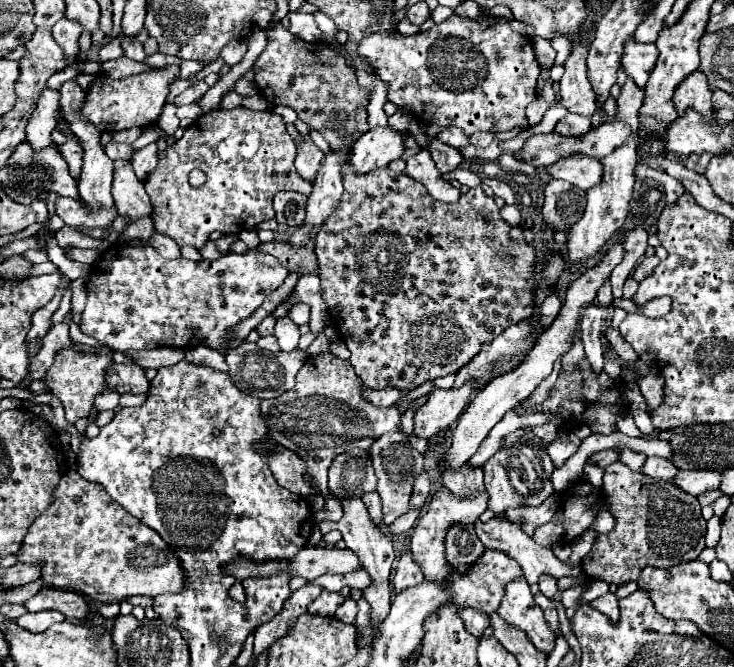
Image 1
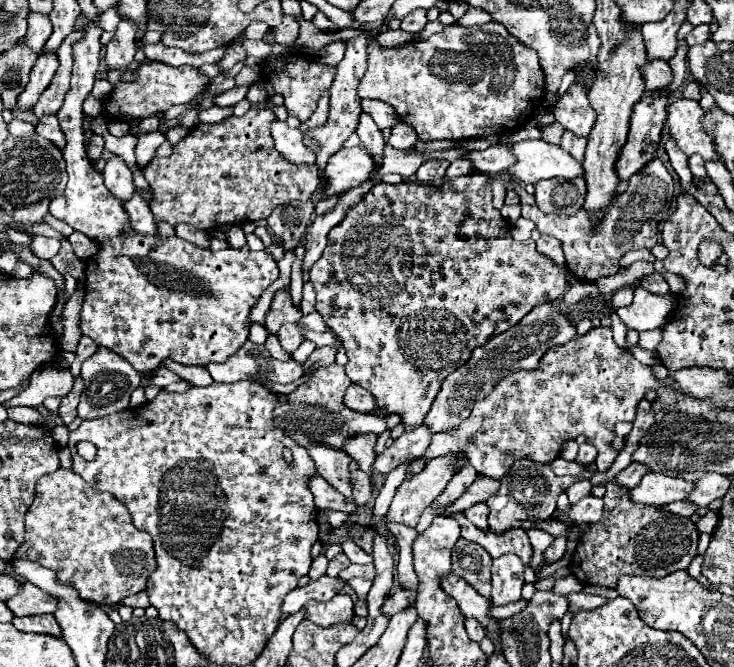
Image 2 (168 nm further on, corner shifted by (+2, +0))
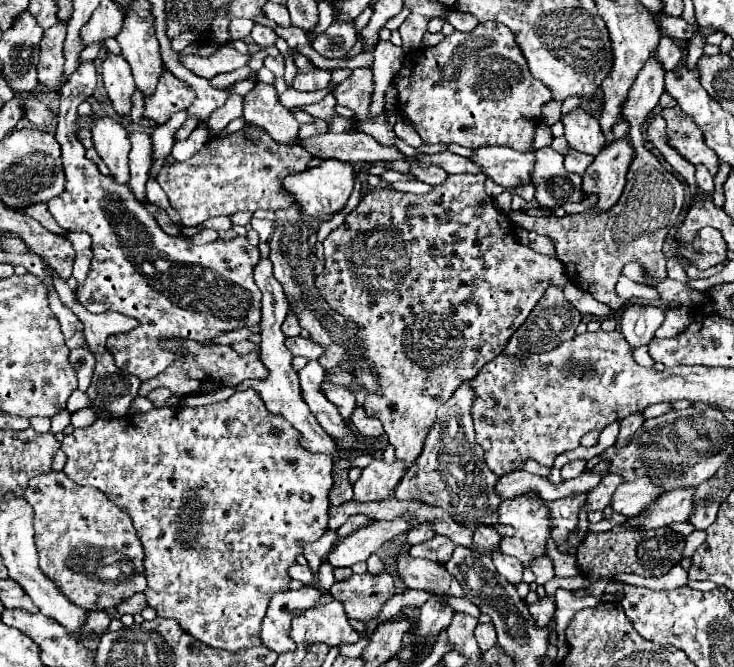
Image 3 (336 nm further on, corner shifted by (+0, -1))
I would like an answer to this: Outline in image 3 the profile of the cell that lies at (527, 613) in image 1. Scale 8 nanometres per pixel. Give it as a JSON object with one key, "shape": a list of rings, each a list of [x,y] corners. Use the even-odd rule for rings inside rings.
{"shape":[[[494,552],[492,554],[492,560],[494,560],[494,566],[498,570],[498,574],[502,574],[508,582],[516,584],[522,580],[522,566],[518,560],[514,560],[512,556],[506,556],[506,554],[500,554],[500,552]]]}

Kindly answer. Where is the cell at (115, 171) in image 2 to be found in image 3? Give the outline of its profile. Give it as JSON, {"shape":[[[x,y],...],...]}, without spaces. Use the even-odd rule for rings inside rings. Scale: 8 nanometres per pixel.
{"shape":[[[102,114],[90,116],[90,134],[96,152],[104,160],[104,164],[112,170],[112,176],[116,182],[126,184],[128,182],[128,152],[130,152],[130,140],[126,130],[110,116]]]}

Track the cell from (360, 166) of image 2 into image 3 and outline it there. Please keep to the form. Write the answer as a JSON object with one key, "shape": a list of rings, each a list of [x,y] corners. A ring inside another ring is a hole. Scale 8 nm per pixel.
{"shape":[[[324,160],[316,168],[308,168],[304,172],[286,176],[282,180],[282,186],[292,196],[294,204],[300,208],[304,216],[330,216],[346,206],[346,200],[354,188],[354,172],[352,166],[346,166],[346,162]]]}

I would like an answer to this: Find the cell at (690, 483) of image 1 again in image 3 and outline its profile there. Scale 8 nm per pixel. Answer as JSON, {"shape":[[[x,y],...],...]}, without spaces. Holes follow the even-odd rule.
{"shape":[[[636,478],[634,482],[624,482],[616,488],[610,500],[610,508],[626,518],[638,516],[650,502],[658,498],[658,486],[650,486],[646,478]]]}

